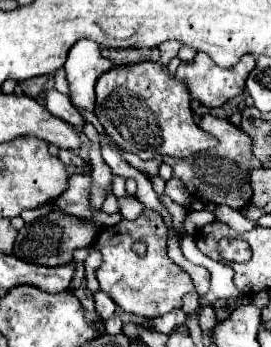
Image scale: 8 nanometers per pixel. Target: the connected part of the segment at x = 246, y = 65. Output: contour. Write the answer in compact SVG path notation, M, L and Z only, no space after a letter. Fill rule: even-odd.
M197 52L191 62L181 62L179 64L179 68L177 68L177 80L181 80L187 86L191 98L199 100L203 106L219 108L227 100L239 96L245 90L245 80L247 80L249 72L253 70L253 66L255 66L255 58L249 56L249 54L243 56L239 60L239 64L233 66L233 68L219 68L205 52Z

